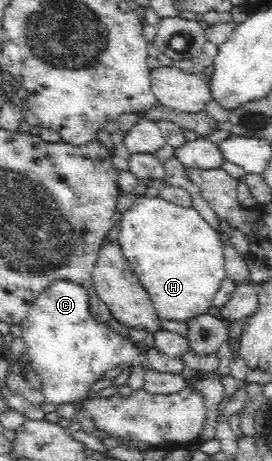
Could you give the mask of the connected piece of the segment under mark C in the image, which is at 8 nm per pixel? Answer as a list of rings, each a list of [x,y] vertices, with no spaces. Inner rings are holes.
[[[68,279],[53,281],[46,288],[45,292],[40,294],[39,298],[36,298],[36,301],[32,304],[32,308],[29,309],[28,315],[19,324],[20,328],[22,329],[22,339],[26,342],[28,348],[27,354],[30,358],[29,362],[32,363],[33,368],[37,371],[37,374],[39,374],[39,378],[41,378],[42,396],[44,397],[44,402],[53,403],[53,405],[73,404],[79,400],[87,399],[89,387],[96,382],[104,374],[104,372],[107,372],[107,370],[111,370],[112,368],[123,368],[123,370],[125,368],[131,368],[132,370],[135,368],[135,366],[141,366],[145,373],[149,371],[157,371],[160,373],[173,374],[180,374],[184,368],[184,366],[181,365],[181,361],[179,361],[179,357],[165,356],[164,354],[161,354],[155,347],[147,347],[146,352],[141,352],[141,348],[139,348],[139,343],[137,343],[137,341],[133,341],[133,339],[129,339],[129,337],[127,338],[127,336],[117,333],[117,331],[111,328],[109,323],[99,322],[90,310],[90,296],[88,290],[84,286],[77,284],[76,282],[71,282]]]

